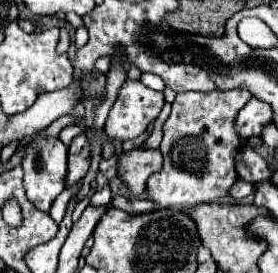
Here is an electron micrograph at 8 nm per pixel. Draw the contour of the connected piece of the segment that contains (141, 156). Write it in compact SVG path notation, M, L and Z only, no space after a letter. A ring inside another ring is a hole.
M130 150L118 156L118 178L128 188L130 196L140 196L144 192L150 174L158 172L162 166L160 150Z

